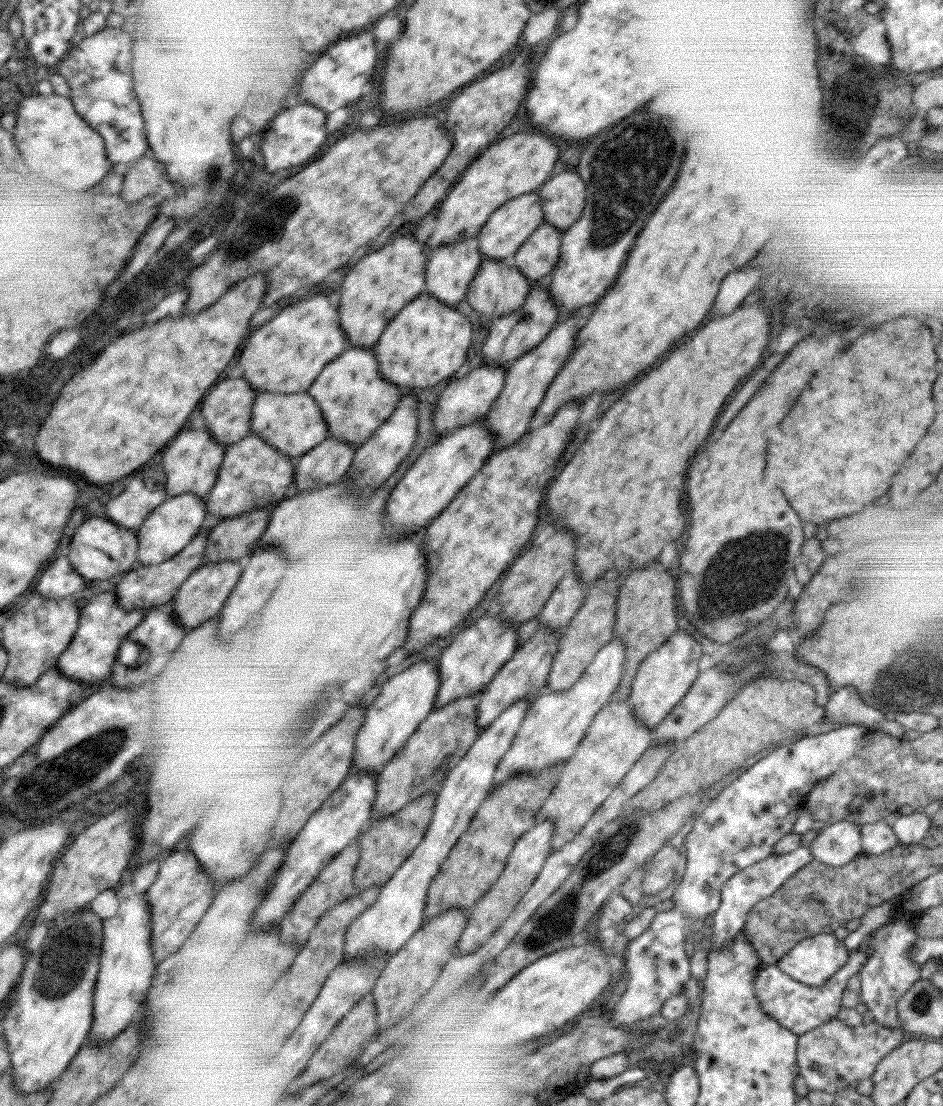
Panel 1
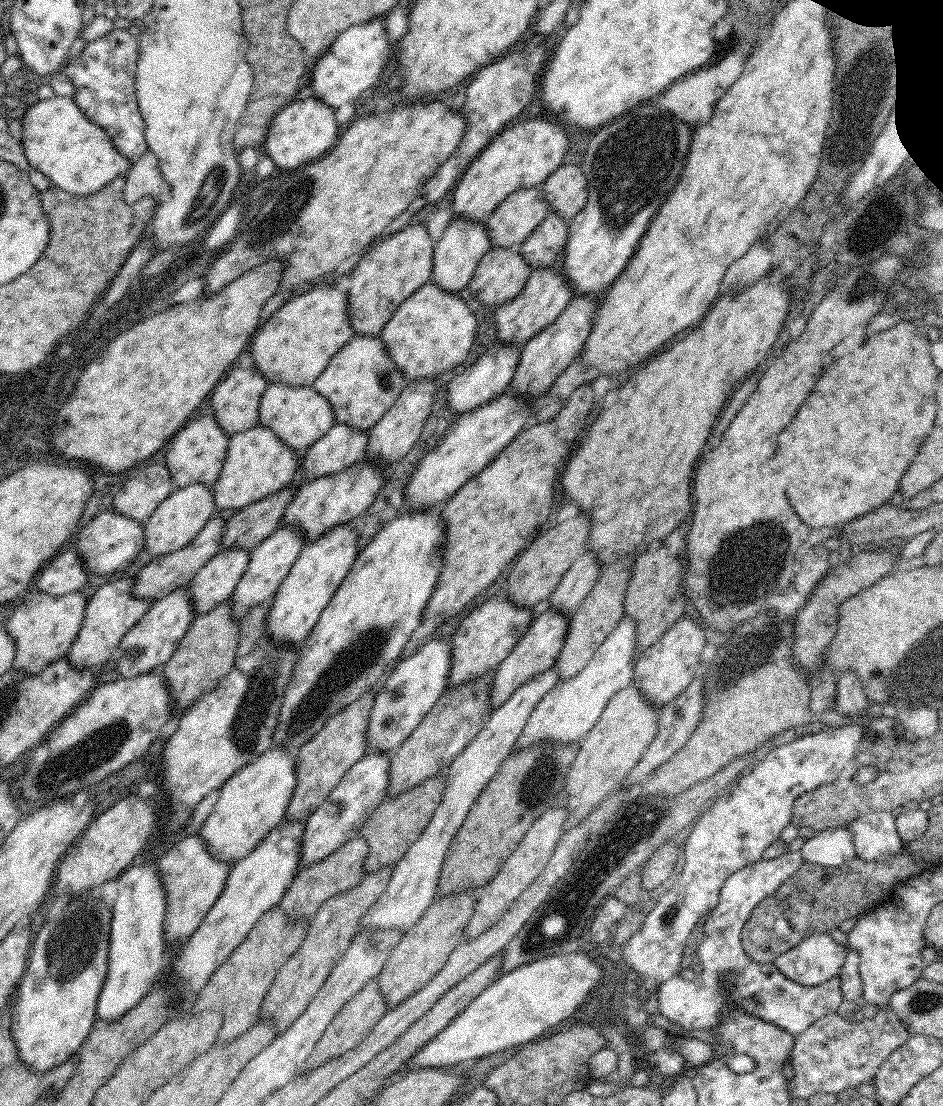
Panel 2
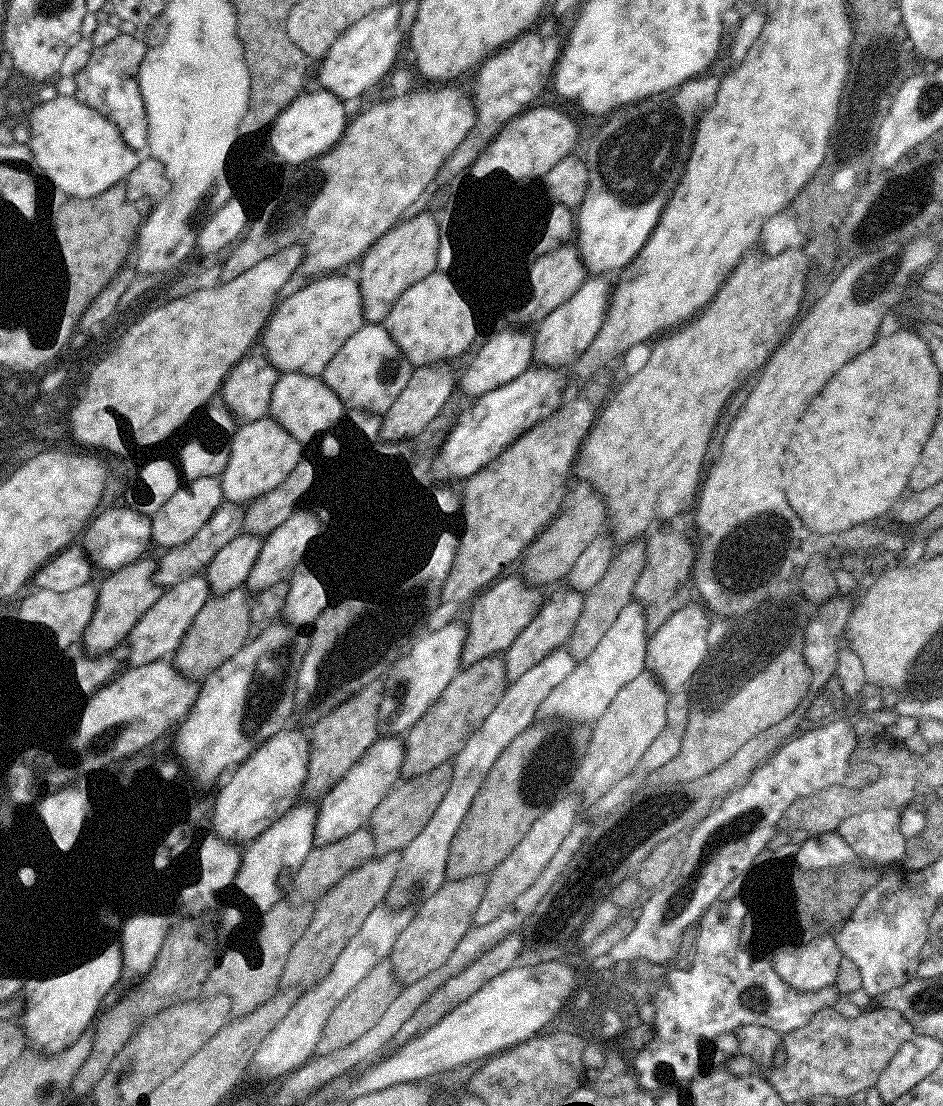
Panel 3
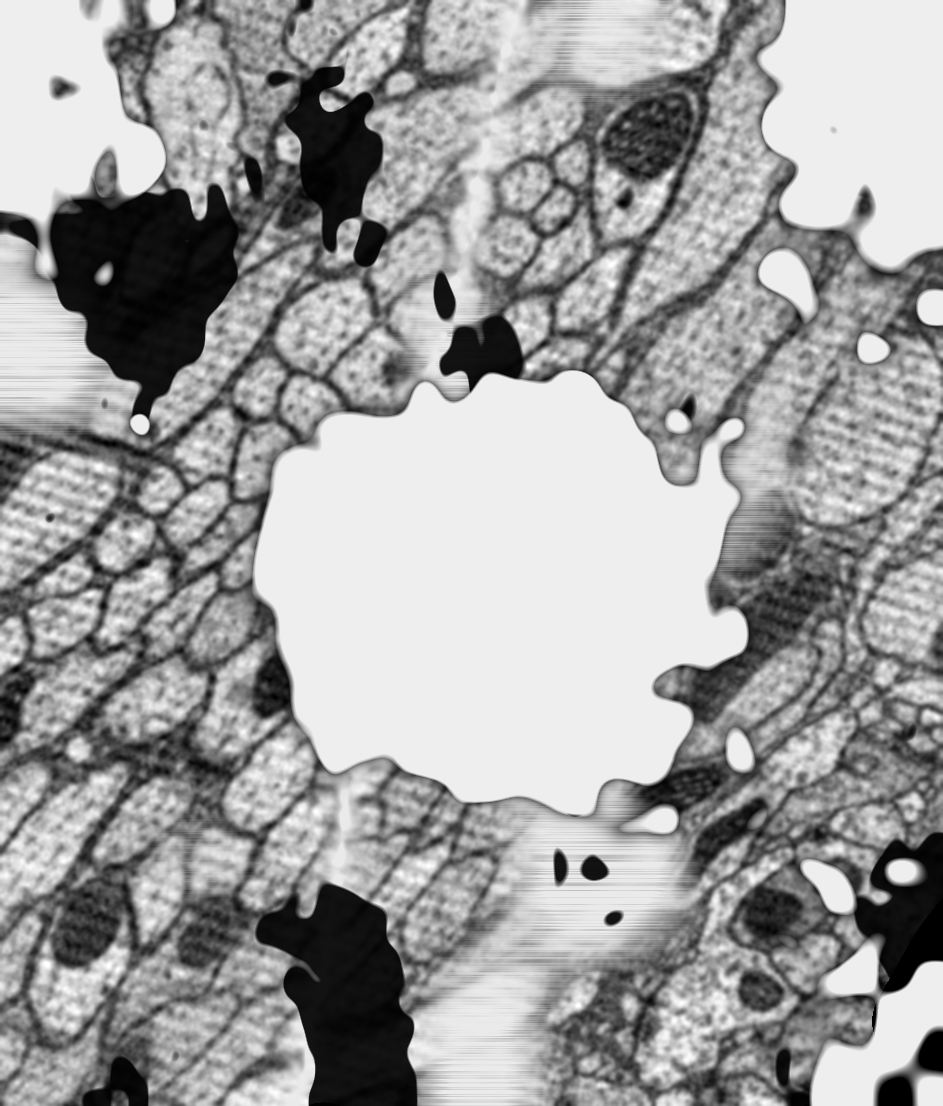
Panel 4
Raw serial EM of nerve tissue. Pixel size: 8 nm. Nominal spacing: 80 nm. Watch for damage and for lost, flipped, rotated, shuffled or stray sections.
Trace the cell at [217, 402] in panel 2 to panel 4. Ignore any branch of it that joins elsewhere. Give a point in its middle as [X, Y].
[253, 394]

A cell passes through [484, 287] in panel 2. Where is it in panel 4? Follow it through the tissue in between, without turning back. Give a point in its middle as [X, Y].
[508, 248]

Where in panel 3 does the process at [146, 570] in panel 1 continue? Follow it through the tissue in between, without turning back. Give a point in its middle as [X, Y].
[182, 563]

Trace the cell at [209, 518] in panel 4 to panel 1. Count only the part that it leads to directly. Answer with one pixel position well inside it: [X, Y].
[168, 531]

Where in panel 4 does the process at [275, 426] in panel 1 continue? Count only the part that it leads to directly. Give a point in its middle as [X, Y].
[310, 407]

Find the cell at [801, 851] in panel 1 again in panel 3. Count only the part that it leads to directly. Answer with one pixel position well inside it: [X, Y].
[727, 988]

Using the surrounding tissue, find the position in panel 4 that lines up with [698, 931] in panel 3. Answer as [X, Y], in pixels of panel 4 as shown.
[700, 922]

